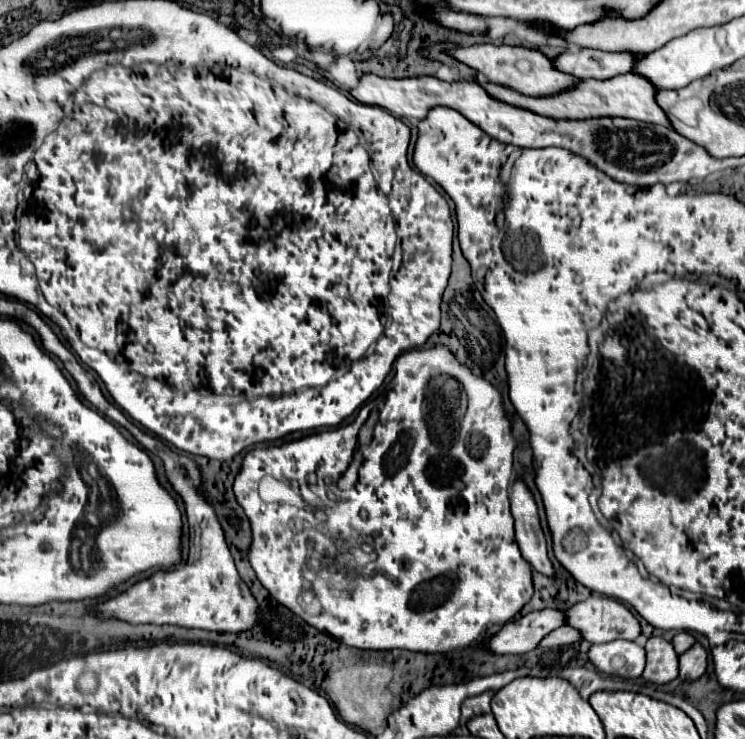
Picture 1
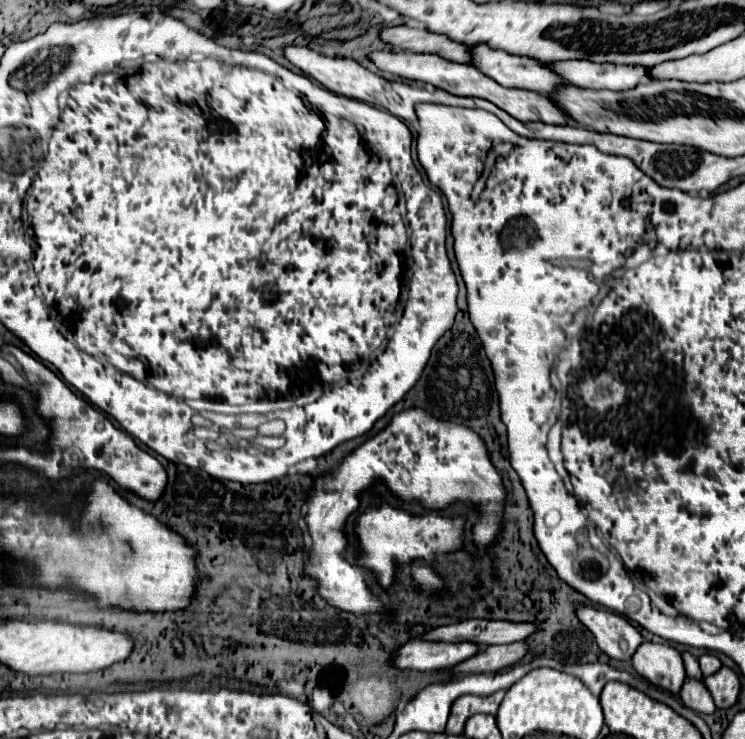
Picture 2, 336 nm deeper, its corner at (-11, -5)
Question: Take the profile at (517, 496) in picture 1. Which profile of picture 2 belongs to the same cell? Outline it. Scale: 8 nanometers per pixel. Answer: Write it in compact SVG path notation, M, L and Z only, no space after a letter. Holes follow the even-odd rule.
M576 603L574 611L580 623L592 631L598 647L612 659L630 661L636 647L642 643L640 633L624 617L612 611L584 603Z

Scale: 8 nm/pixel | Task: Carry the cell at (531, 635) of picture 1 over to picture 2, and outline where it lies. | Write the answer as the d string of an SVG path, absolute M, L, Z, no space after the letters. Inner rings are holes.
M408 641L394 655L398 669L438 671L452 669L458 663L474 657L480 651L476 643L448 643L448 641Z

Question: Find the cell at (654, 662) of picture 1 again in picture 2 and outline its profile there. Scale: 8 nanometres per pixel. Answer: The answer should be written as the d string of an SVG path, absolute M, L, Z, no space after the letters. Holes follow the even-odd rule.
M688 677L680 689L680 699L686 707L690 707L692 711L696 713L714 713L716 705L704 685L704 681L698 681L698 679L692 679Z

